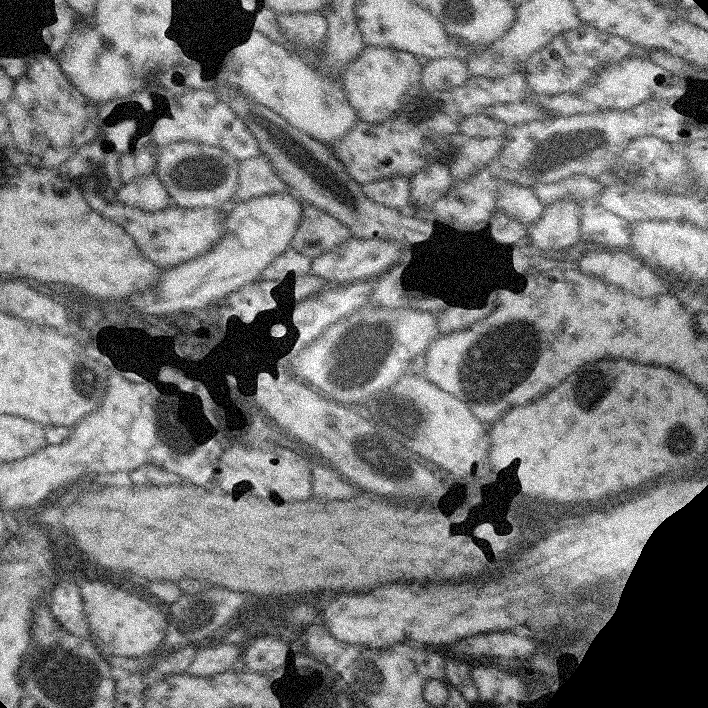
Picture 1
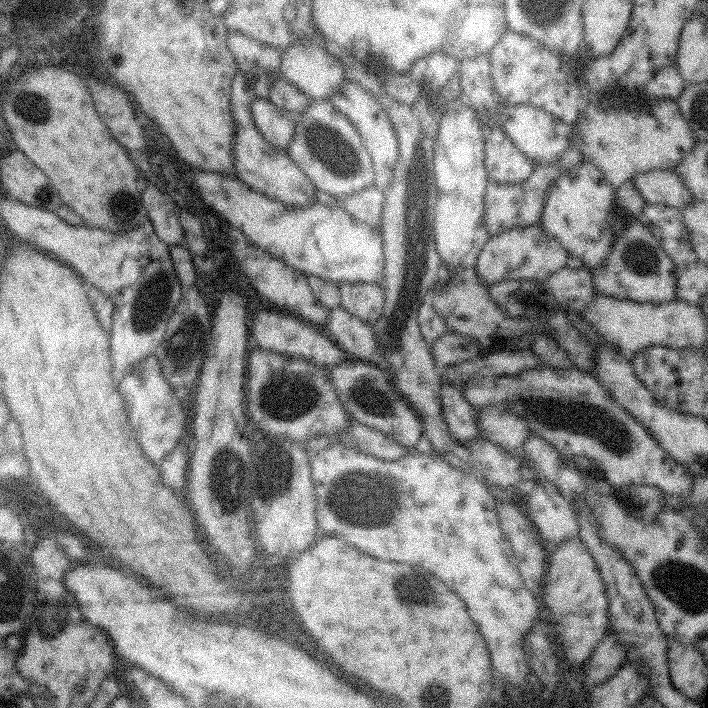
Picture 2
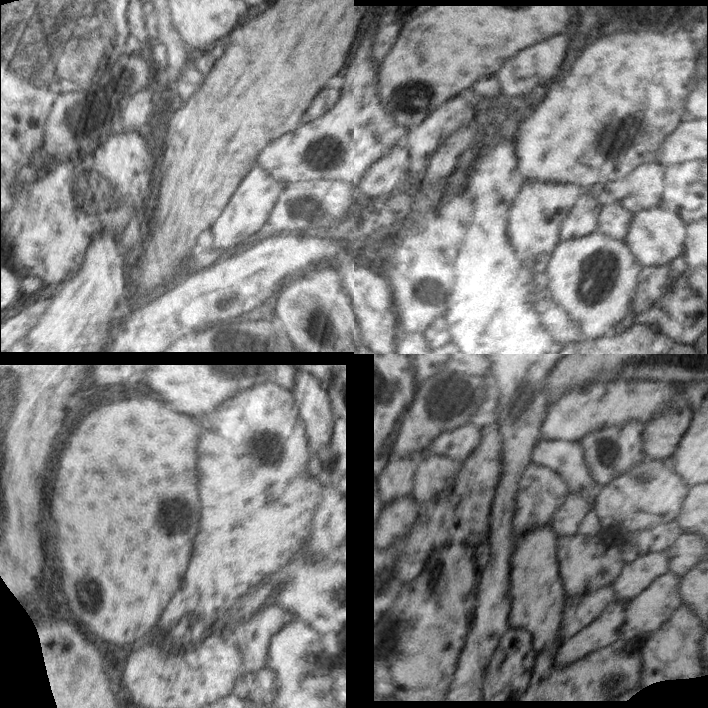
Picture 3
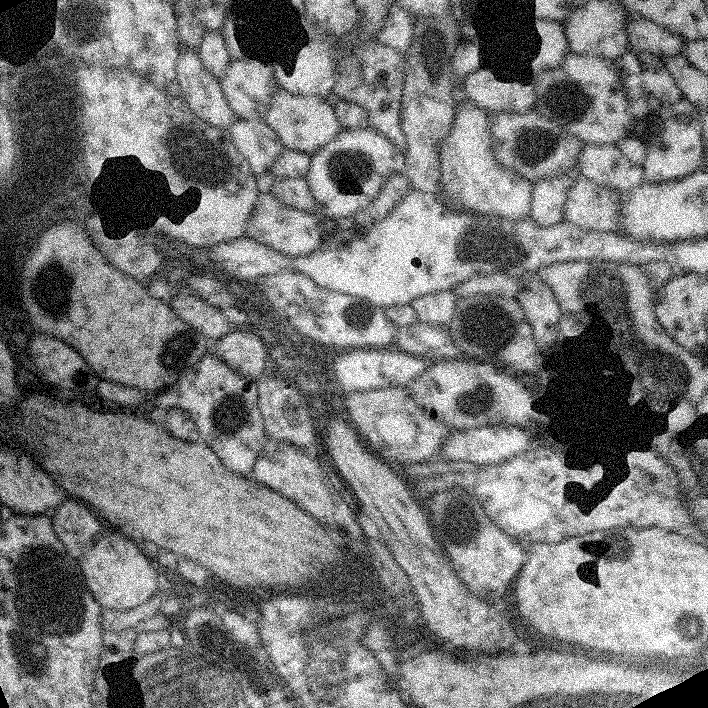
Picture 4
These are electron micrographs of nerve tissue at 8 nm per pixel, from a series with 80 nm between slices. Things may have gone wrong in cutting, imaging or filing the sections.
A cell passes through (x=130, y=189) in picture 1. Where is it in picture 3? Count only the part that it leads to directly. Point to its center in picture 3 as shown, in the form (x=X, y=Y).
(x=581, y=221)

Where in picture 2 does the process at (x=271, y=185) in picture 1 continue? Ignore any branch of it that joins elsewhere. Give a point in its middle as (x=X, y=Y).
(x=368, y=207)

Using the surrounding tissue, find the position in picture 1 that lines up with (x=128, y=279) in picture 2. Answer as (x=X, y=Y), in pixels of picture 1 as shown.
(x=148, y=441)

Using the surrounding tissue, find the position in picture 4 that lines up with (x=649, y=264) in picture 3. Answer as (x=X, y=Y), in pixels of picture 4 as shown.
(x=337, y=120)

